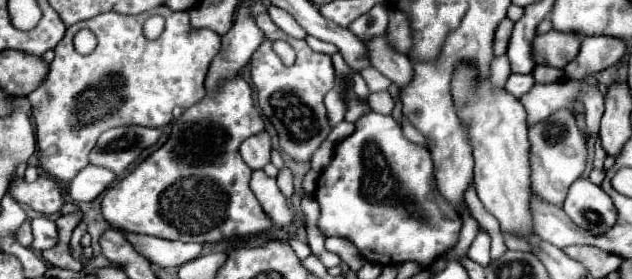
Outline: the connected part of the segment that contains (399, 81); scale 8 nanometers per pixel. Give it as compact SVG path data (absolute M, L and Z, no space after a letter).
M388 34L376 36L368 42L364 42L366 50L372 50L372 66L376 70L380 70L386 78L390 78L398 88L406 86L412 80L412 62L406 54L396 52L390 42L388 42Z

